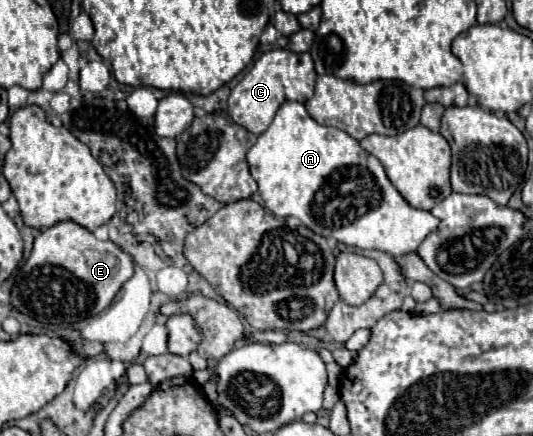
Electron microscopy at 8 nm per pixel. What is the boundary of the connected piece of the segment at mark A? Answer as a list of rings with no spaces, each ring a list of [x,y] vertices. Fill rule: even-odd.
[[[285,102],[271,126],[257,138],[257,142],[247,152],[247,162],[251,176],[259,186],[259,194],[265,206],[275,216],[299,218],[309,230],[321,236],[333,236],[337,242],[347,246],[357,246],[365,250],[383,250],[395,258],[407,252],[415,252],[417,246],[433,232],[439,220],[425,210],[411,208],[407,200],[389,182],[381,162],[365,152],[355,138],[347,132],[317,124],[305,110],[301,102]]]

